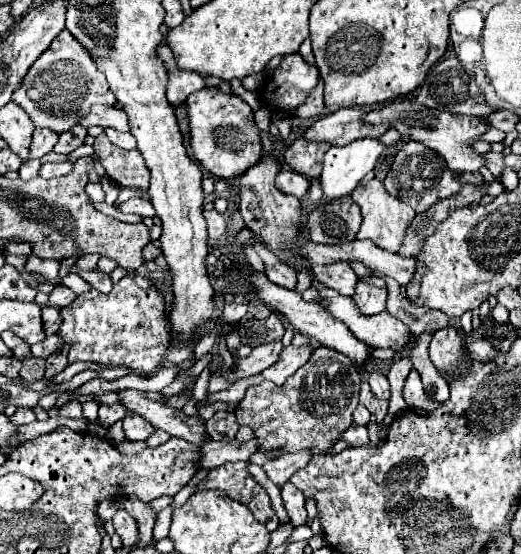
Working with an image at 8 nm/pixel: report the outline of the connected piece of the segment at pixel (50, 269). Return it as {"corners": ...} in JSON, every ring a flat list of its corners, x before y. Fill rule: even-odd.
{"corners":[[29,255,29,261,27,261,27,271,37,271,53,283,59,279,59,267,61,267,61,261,55,261,55,259,43,261,43,259,37,259,35,255]]}

